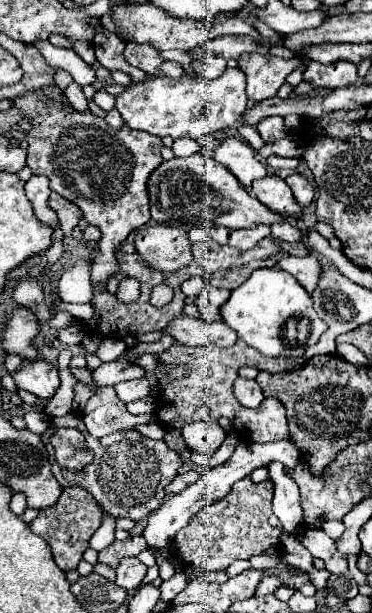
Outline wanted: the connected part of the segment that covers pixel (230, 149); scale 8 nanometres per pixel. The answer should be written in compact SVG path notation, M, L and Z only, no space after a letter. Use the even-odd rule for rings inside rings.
M236 136L218 138L218 146L212 150L212 158L228 166L242 186L250 186L252 180L266 176L266 168L256 160L252 146Z

